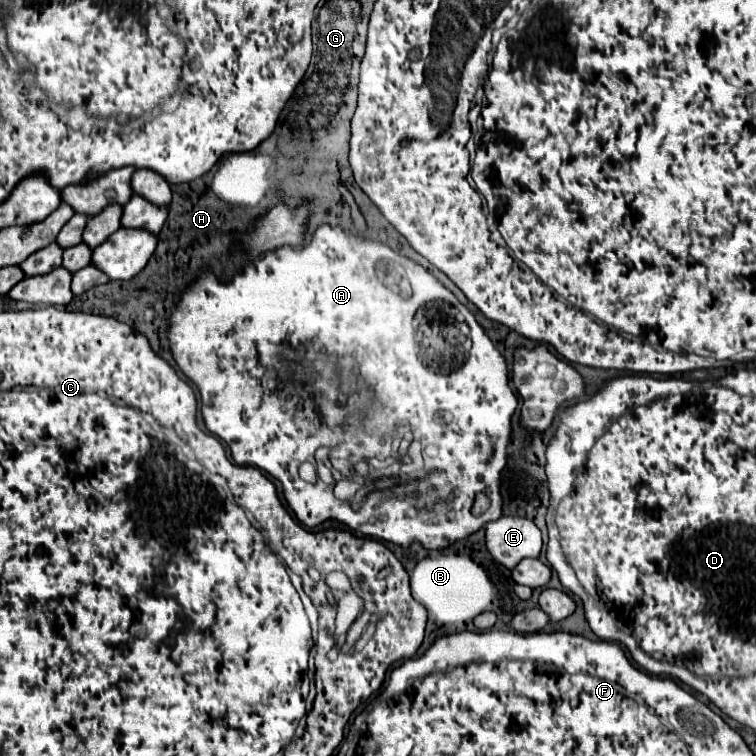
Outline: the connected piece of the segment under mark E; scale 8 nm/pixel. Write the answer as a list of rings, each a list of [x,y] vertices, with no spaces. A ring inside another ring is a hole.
[[[501,517],[487,525],[487,549],[507,569],[525,557],[539,557],[541,545],[541,531],[531,519]]]

